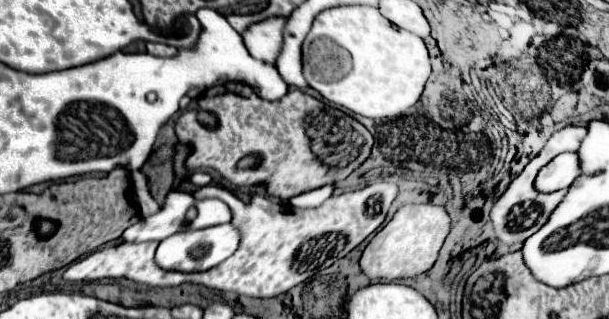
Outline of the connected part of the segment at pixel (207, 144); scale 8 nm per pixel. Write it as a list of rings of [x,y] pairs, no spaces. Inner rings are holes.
[[[224,84],[208,88],[198,98],[198,108],[214,114],[216,126],[208,128],[198,120],[196,110],[188,110],[178,116],[174,124],[174,132],[180,142],[188,144],[190,154],[184,162],[188,170],[196,168],[214,168],[234,186],[254,186],[264,184],[270,196],[280,200],[290,200],[298,194],[310,192],[324,184],[334,184],[338,180],[338,170],[330,170],[330,166],[322,166],[314,152],[310,150],[310,138],[306,138],[302,130],[302,118],[306,114],[314,114],[326,130],[330,130],[330,138],[338,138],[342,142],[342,150],[370,150],[374,144],[372,134],[358,124],[348,114],[326,106],[324,102],[300,92],[290,90],[278,102],[266,102],[258,98],[244,84]],[[314,106],[322,106],[316,108]],[[244,156],[256,156],[258,162],[252,168],[238,168],[238,162]]]

